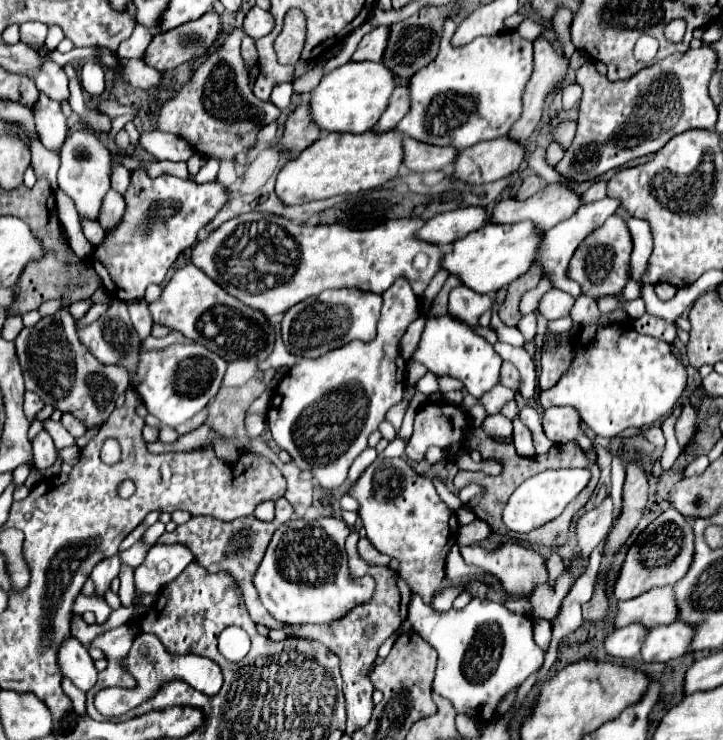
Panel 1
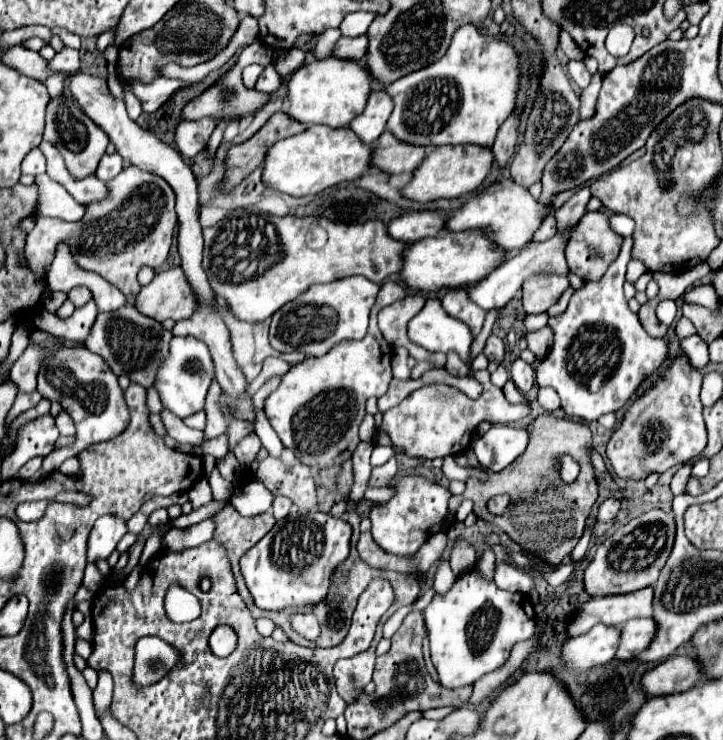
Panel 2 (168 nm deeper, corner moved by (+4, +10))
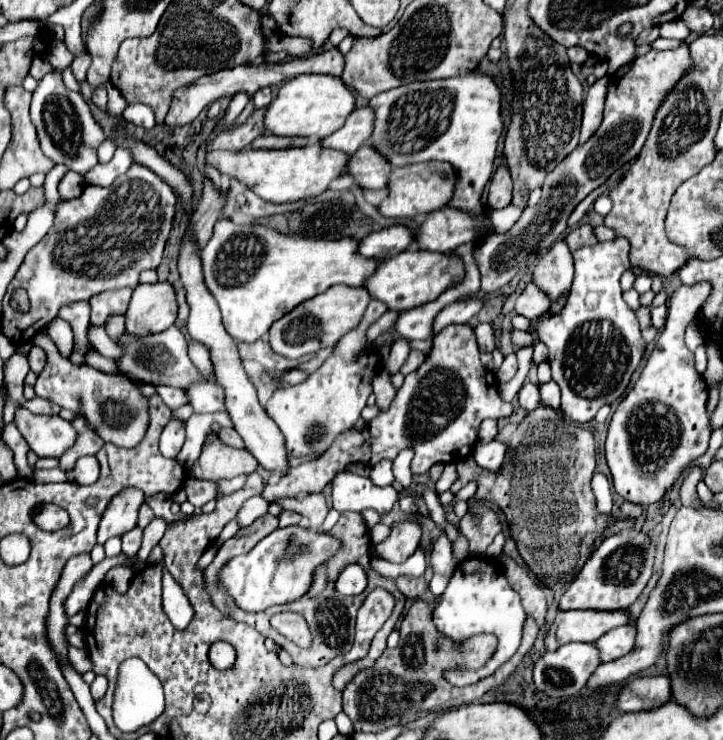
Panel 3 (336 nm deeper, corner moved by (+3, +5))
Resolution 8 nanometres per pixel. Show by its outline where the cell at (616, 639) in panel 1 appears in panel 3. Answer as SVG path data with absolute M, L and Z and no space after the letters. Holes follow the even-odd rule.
M590 643L562 645L552 653L544 653L534 663L534 685L548 697L570 697L576 695L582 689L582 685L586 685L586 677L590 677L590 673L594 673L598 665L600 665L598 649L594 649L594 645Z

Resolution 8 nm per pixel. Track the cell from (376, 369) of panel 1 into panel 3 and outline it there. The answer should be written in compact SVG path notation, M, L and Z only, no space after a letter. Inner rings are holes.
M370 301L362 321L348 331L336 345L336 353L328 357L318 371L314 371L304 383L286 389L276 389L266 403L266 413L278 423L286 437L286 449L292 457L302 457L314 451L326 451L332 441L354 427L360 419L360 411L366 407L366 399L372 393L372 377L378 373L378 355L372 343L366 339L366 329L386 311L378 301Z

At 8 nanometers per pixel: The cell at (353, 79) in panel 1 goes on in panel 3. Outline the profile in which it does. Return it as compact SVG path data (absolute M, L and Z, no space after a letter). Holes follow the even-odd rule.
M298 75L284 83L264 113L264 129L268 135L280 137L314 137L322 139L342 127L342 121L354 109L354 93L342 85L340 77L330 75Z

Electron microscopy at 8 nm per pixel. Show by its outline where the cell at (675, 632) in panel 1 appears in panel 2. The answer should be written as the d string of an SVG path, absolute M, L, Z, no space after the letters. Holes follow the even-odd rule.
M633 618L621 630L621 644L617 650L617 658L629 660L637 658L643 650L647 650L657 634L657 622L653 618Z

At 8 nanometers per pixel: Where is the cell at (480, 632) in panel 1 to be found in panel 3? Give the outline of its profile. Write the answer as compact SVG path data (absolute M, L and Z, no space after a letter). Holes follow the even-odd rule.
M466 557L458 563L446 591L442 593L442 601L434 611L434 623L438 629L454 639L460 637L472 637L476 633L494 633L498 637L498 649L494 657L488 661L486 667L476 671L466 669L452 669L444 673L444 679L456 687L464 687L470 683L478 683L480 679L492 675L502 663L506 663L518 649L522 639L522 625L524 625L526 613L522 609L518 593L510 587L506 581L502 567L494 563L490 557Z

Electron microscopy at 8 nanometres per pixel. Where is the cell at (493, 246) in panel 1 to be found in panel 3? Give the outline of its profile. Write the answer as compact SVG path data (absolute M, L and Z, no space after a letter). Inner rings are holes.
M406 249L390 259L380 261L376 271L362 283L364 289L368 289L372 299L382 301L388 311L404 311L412 309L418 305L424 305L438 297L444 289L450 285L462 281L462 261L454 255L444 255L444 253L422 253L418 249Z

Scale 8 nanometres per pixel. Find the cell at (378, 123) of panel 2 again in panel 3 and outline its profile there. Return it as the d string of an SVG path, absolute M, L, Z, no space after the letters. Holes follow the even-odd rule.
M370 107L356 109L338 131L322 139L322 147L350 155L366 143L366 137L370 137L370 125L374 125L374 113L370 113Z

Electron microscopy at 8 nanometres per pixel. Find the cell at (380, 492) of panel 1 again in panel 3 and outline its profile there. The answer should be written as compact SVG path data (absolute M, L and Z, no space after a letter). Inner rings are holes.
M394 523L390 537L384 539L384 543L376 545L376 555L392 563L404 563L418 549L420 535L422 529L418 523Z

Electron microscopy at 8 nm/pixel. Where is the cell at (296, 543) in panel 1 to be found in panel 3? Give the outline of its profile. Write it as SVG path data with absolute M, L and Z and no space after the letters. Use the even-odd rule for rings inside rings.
M302 527L276 529L268 537L264 537L248 555L230 559L220 569L218 583L236 601L240 609L258 613L268 607L292 603L298 597L302 597L302 593L310 589L316 565L326 561L326 557L330 557L330 553L336 551L338 541L334 541L326 533L312 533L310 529Z

